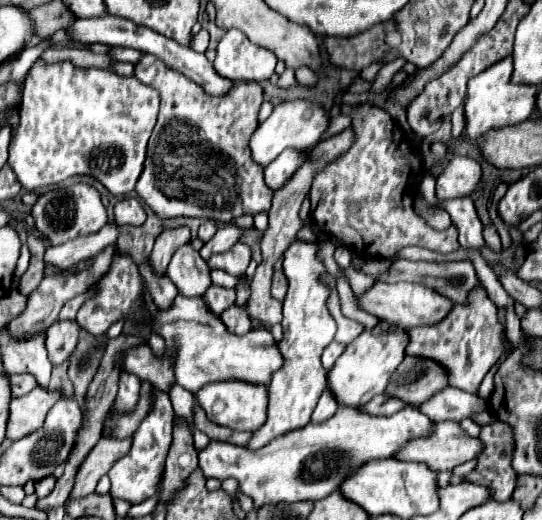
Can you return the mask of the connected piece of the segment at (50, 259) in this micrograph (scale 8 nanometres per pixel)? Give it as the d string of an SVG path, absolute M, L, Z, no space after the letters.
M108 223L104 225L98 233L92 235L84 235L78 237L74 241L68 241L64 245L58 247L46 247L44 253L44 265L48 267L56 267L56 269L68 269L88 257L94 257L96 253L100 253L104 247L108 245L116 245L118 239L118 225L116 223Z

